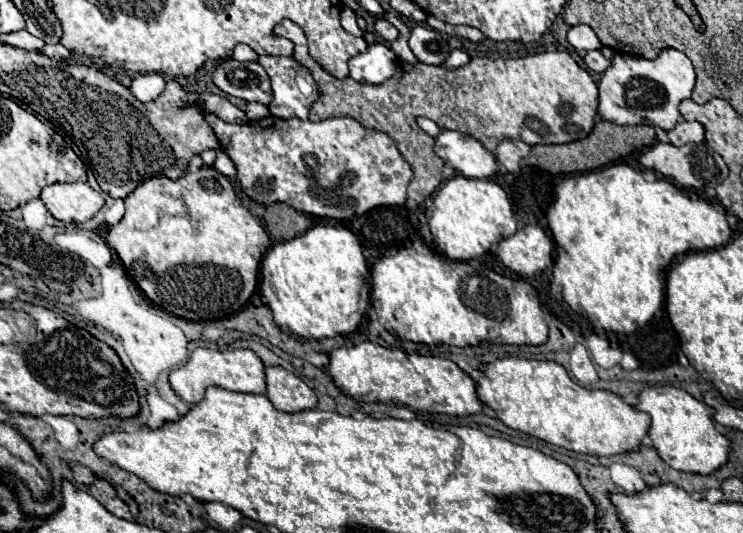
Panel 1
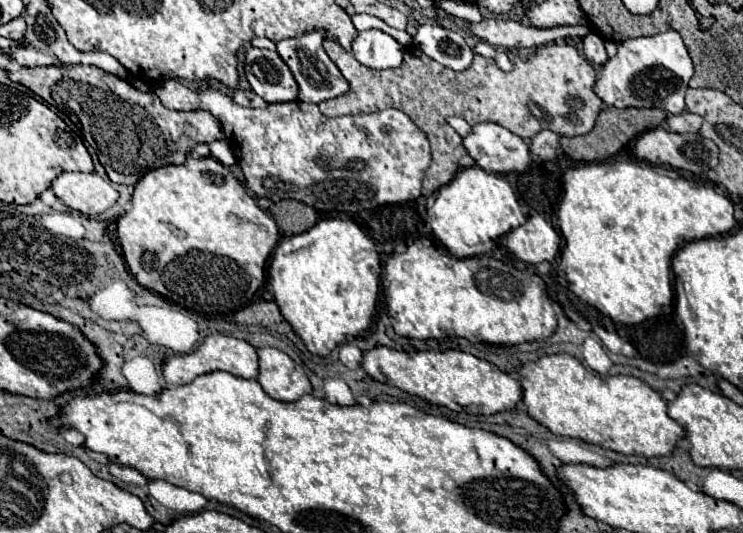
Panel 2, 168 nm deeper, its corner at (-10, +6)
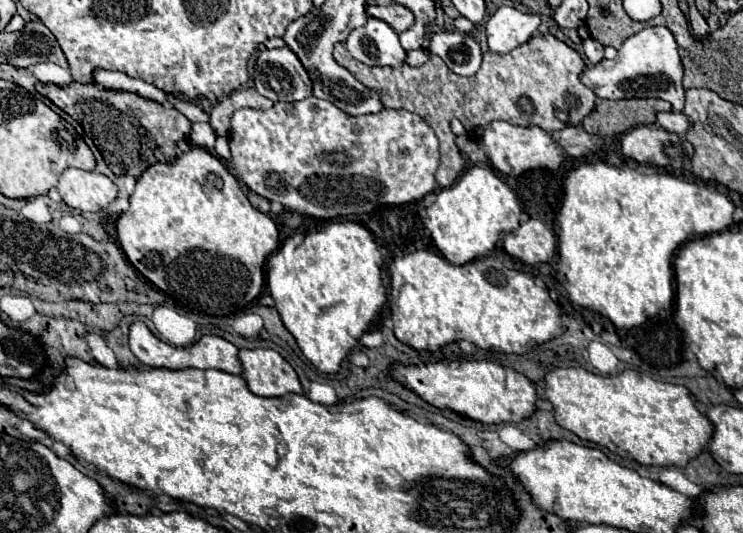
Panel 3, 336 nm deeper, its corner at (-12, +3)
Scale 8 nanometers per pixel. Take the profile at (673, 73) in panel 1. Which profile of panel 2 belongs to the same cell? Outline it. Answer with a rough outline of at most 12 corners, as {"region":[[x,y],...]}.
{"region":[[676,30],[618,42],[594,92],[614,108],[686,110]]}

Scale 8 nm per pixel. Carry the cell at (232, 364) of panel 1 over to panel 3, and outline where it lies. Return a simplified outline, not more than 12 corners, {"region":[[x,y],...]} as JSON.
{"region":[[142,321],[130,349],[146,367],[220,369],[240,375],[238,349],[202,335],[172,347]]}

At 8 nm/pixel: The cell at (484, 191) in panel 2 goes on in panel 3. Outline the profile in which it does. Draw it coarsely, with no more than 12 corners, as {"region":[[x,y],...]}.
{"region":[[488,167],[417,202],[454,265],[490,253],[522,209]]}

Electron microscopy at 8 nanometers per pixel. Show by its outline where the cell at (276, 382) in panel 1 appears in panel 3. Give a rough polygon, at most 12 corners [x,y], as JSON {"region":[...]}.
{"region":[[240,349],[246,387],[260,397],[302,393],[274,349]]}

